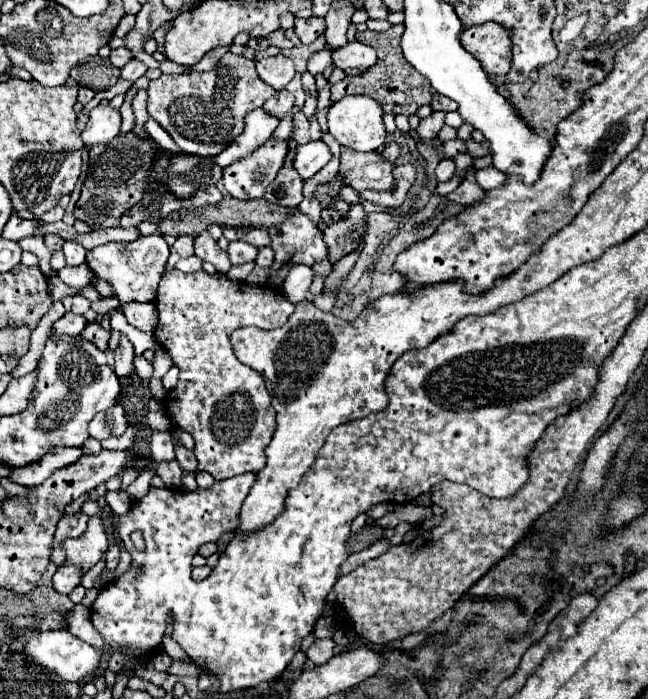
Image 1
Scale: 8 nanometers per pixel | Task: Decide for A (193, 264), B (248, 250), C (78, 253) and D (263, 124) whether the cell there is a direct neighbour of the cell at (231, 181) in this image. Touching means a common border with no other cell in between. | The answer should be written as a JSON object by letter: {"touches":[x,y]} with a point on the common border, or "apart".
{"A":"apart","B":"apart","C":"apart","D":{"touches":[249,153]}}

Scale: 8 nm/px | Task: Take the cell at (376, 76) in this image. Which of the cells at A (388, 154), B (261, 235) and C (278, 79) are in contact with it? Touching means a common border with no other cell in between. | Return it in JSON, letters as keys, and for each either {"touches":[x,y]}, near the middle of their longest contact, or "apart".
{"A":"apart","B":"apart","C":"apart"}

